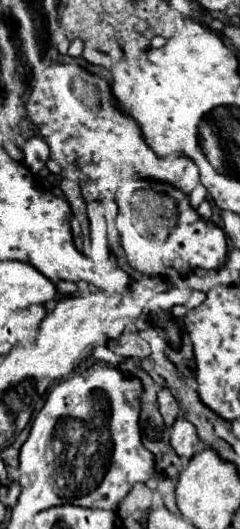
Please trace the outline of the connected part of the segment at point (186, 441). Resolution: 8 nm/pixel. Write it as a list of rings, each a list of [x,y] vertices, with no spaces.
[[[179,419],[171,429],[169,429],[169,437],[171,437],[171,447],[177,455],[181,457],[193,457],[197,451],[197,435],[195,435],[195,427],[189,423],[189,421],[183,421]]]

